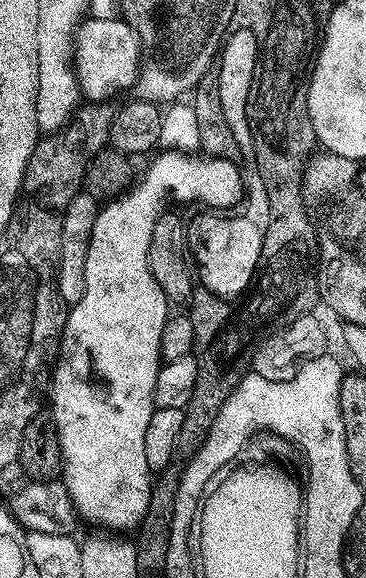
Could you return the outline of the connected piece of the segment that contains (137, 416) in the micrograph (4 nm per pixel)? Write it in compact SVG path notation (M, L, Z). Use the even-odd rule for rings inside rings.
M161 151L153 159L154 161L146 167L145 174L142 177L140 174L120 197L106 200L98 208L97 221L91 227L91 237L87 247L87 255L85 256L85 285L79 291L77 302L68 310L65 319L65 329L61 332L59 338L59 356L51 373L51 393L53 389L51 412L53 414L53 422L59 431L63 480L73 500L73 506L76 507L78 514L84 520L86 517L89 521L97 521L96 524L115 531L129 531L129 528L132 530L134 527L140 526L143 515L147 511L147 503L151 499L151 491L153 490L153 477L151 476L151 470L147 467L147 455L143 451L143 434L147 432L147 423L145 421L151 419L155 408L153 403L155 379L157 378L158 366L163 361L161 356L161 336L163 335L165 321L171 316L171 305L170 302L166 301L159 283L155 283L155 279L149 270L151 231L155 231L155 223L161 218L163 210L166 207L173 207L173 204L181 207L186 203L200 203L213 211L229 211L232 210L229 209L232 205L238 204L237 206L240 206L243 198L246 196L245 177L243 173L240 173L242 170L235 162L206 155L194 155L189 151Z

